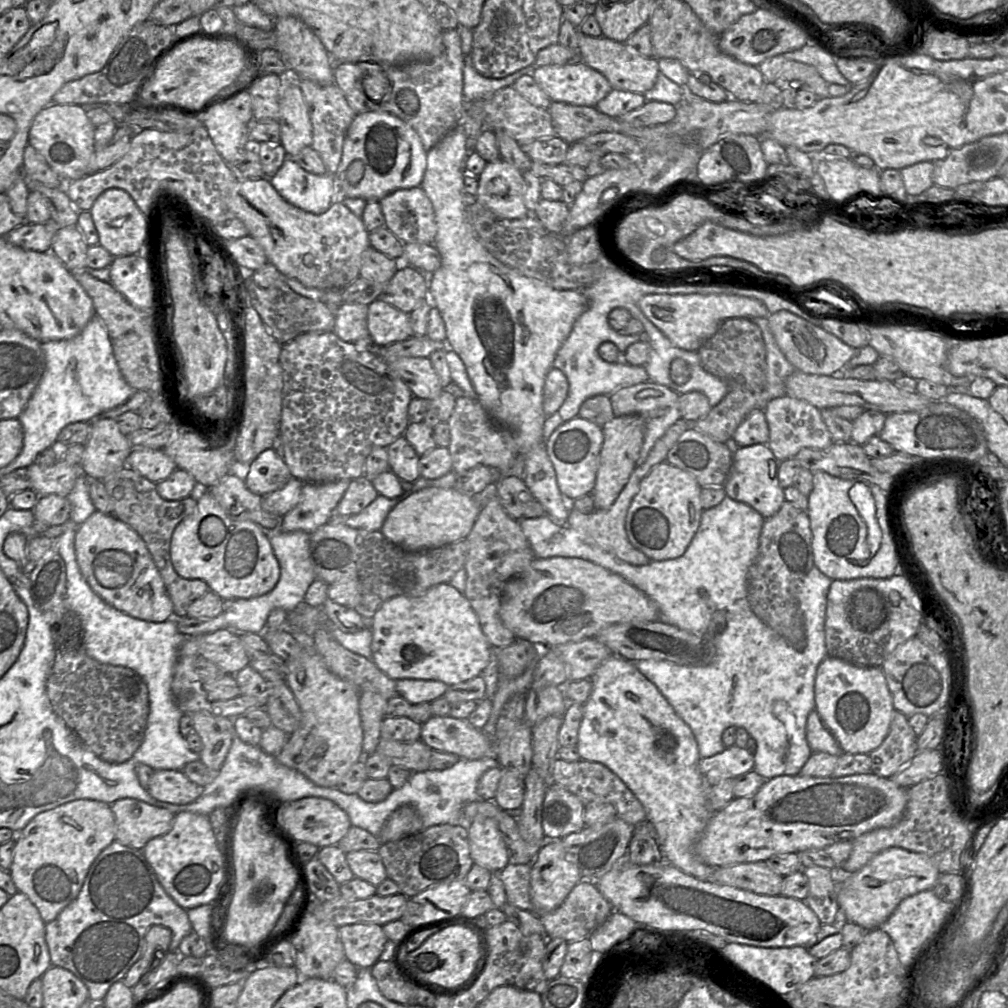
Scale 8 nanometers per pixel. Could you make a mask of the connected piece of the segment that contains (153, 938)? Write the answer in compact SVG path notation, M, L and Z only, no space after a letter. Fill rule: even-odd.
M162 925L151 926L145 935L142 956L120 981L130 988L134 987L140 978L155 965L159 957L168 951L171 939L172 933L169 928Z

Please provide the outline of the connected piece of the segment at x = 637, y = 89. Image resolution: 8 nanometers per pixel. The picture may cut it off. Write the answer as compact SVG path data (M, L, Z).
M578 29L579 60L601 73L613 89L644 94L650 90L660 72L658 59L645 57L630 50L625 43L608 39L604 36L591 37Z

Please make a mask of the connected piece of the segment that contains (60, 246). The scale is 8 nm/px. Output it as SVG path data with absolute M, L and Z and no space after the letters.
M77 225L60 228L51 242L51 253L69 270L87 269L88 245Z

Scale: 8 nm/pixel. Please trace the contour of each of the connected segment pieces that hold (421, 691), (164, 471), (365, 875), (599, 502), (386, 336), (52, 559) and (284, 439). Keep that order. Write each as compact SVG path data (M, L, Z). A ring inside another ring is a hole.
M399 679L396 680L397 694L412 704L431 703L443 696L448 685L436 680Z
M133 448L126 465L154 483L168 478L177 469L162 449Z
M378 850L351 851L346 853L346 860L355 877L375 887L387 878L386 869Z
M638 414L614 417L602 426L604 441L599 454L596 481L591 495L595 510L609 508L627 484L636 468L646 433L645 420Z
M376 299L368 305L368 336L374 347L384 347L413 335L410 315Z
M55 548L33 565L29 578L34 604L53 627L55 636L56 655L46 680L46 692L54 712L65 721L84 746L100 759L110 763L123 763L129 760L144 739L150 711L146 682L130 668L103 664L87 655L81 620L70 610L66 597L66 565Z
M313 331L298 335L282 344L280 353L282 366L283 390L280 420L281 456L287 464L292 477L302 483L330 483L342 479L356 479L364 475L364 465L369 453L375 447L387 448L399 436L403 435L409 424L408 406L413 397L406 383L388 366L375 350L359 350L354 343L340 339L333 331Z

